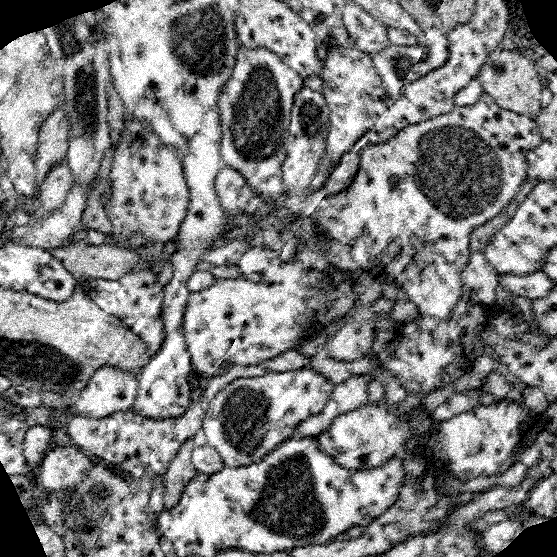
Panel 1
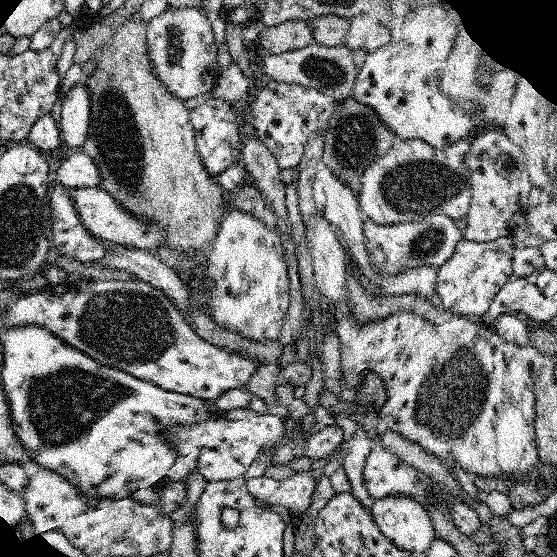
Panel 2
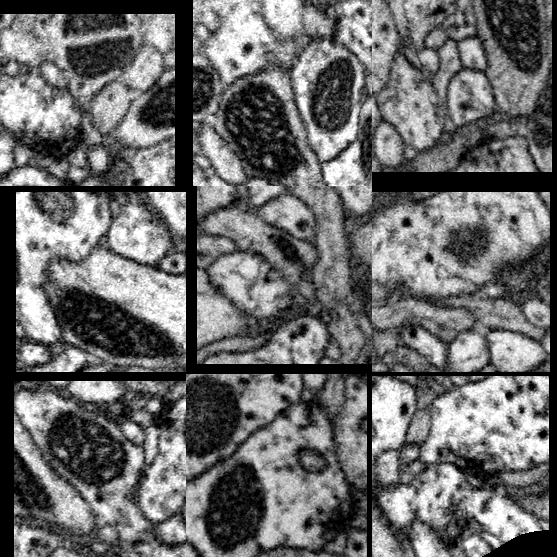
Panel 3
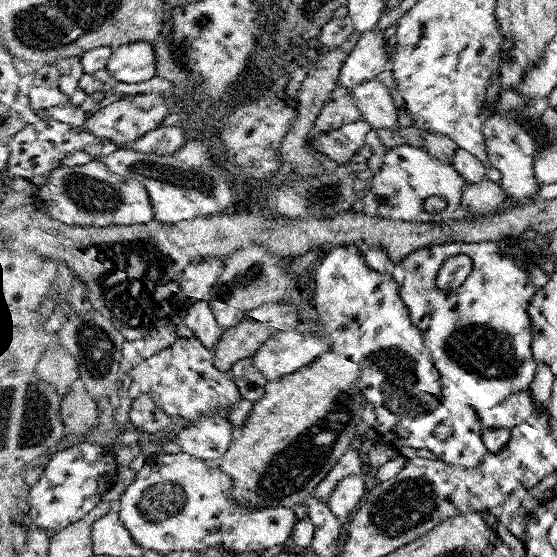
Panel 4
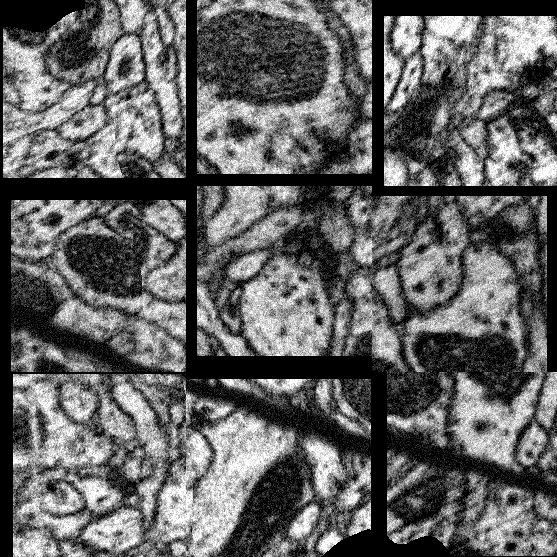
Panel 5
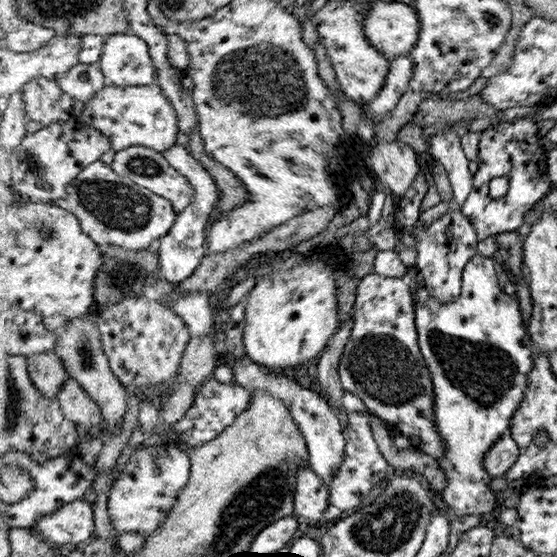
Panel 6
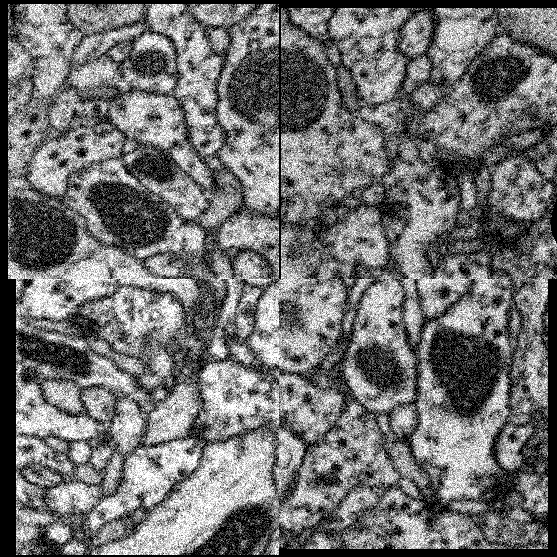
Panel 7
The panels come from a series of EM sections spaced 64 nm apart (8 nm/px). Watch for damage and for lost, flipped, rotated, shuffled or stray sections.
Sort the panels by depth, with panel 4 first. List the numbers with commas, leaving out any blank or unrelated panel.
4, 3, 2, 6, 5, 1, 7

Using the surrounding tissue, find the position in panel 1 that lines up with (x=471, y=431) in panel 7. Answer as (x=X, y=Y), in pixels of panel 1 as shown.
(x=231, y=525)

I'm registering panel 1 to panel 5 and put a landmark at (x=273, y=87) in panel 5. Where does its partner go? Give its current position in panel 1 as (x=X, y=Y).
(x=439, y=194)

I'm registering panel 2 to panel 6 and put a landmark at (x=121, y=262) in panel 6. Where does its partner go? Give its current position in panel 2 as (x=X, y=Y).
(x=365, y=144)

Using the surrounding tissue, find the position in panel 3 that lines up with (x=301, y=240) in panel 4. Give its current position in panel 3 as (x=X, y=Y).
(x=330, y=297)

